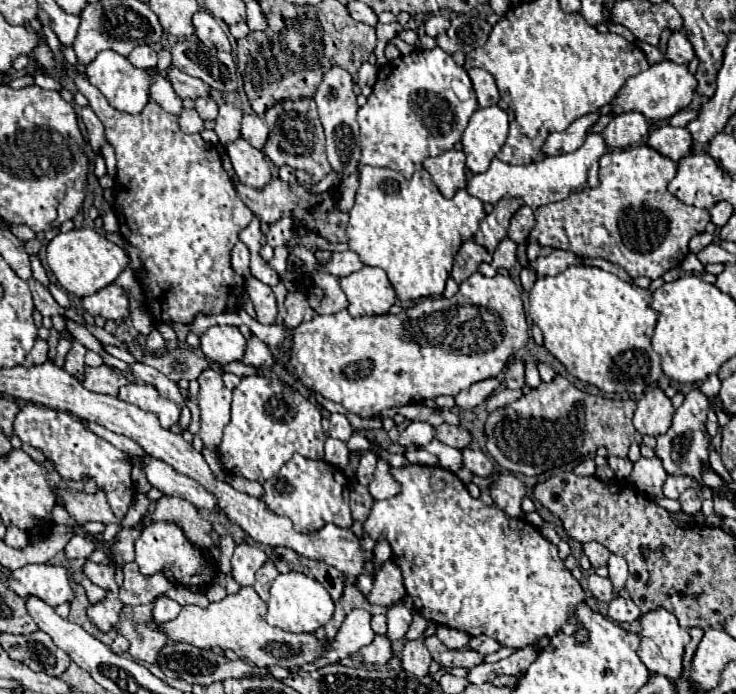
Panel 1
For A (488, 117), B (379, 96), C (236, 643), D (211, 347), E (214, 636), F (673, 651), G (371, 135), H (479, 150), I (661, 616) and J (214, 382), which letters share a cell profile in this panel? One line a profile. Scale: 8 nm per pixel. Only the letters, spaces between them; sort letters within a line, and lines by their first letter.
A H
B G
C E
D
F I
J

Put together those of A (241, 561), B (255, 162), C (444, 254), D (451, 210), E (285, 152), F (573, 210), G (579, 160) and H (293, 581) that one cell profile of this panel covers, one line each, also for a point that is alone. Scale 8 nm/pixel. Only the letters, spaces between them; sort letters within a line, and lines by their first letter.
A
B
C D
E
F
G
H

